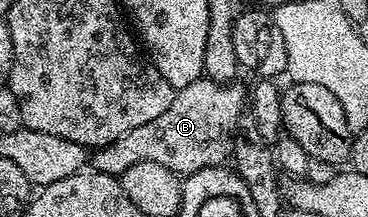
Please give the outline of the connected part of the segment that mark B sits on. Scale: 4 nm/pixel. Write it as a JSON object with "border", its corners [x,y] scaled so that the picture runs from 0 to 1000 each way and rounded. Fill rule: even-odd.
{"border":[[[552,355],[522,373],[522,392],[481,406],[467,484],[457,484],[435,539],[402,558],[402,576],[370,576],[370,594],[337,613],[337,631],[315,631],[315,650],[264,682],[250,714],[253,783],[326,816],[337,779],[378,742],[424,742],[424,760],[446,760],[446,779],[467,779],[503,816],[543,779],[606,765],[636,691],[636,608],[674,456],[652,387],[647,373],[579,382]]]}

